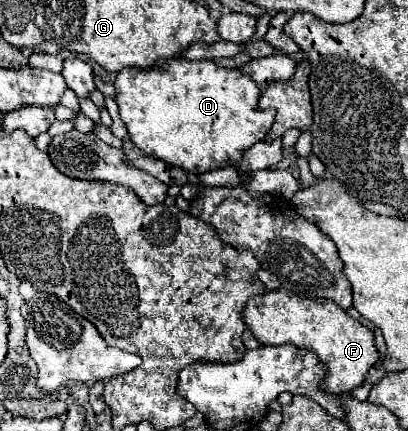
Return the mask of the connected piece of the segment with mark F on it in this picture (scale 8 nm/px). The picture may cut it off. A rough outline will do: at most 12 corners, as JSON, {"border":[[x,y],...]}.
{"border":[[280,288],[250,298],[260,344],[292,344],[326,364],[340,396],[378,360],[372,330],[330,300]]}

